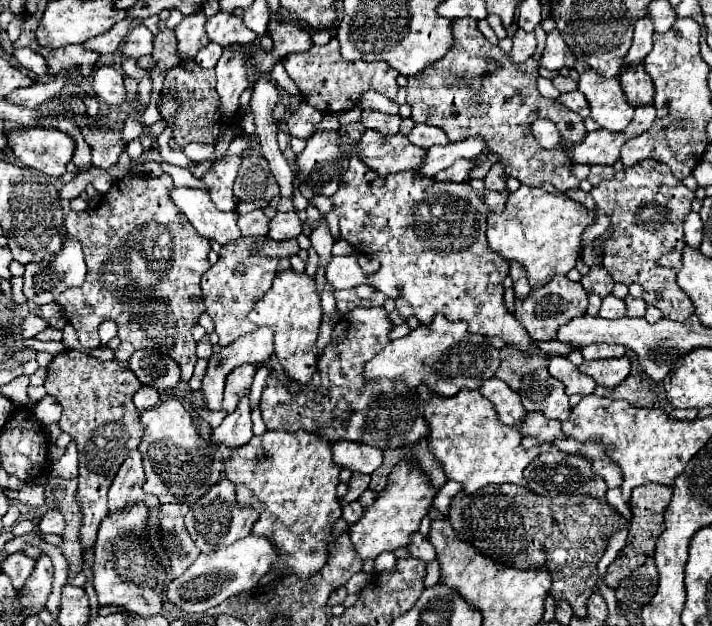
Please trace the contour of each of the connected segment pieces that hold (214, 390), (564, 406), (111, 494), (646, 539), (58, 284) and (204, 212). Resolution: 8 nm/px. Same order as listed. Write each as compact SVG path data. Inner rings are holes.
M256 328L234 340L208 360L208 370L202 380L202 394L208 410L220 410L226 376L238 364L262 364L274 352L274 332L270 328Z
M546 368L538 370L534 378L536 380L530 384L528 390L520 390L524 408L528 412L542 410L548 418L564 422L570 416L570 404L562 382L552 378Z
M132 450L128 458L124 460L124 464L120 466L108 490L108 512L112 514L132 502L144 502L150 506L158 506L160 502L142 490L144 482L146 482L146 476L142 468L142 454L138 450Z
M642 484L638 486L632 496L630 496L630 510L632 510L632 520L630 520L630 532L628 532L628 542L626 546L620 550L618 558L608 566L602 582L608 588L616 588L618 582L626 576L630 576L636 568L640 568L648 556L654 554L654 546L656 546L656 538L664 532L664 512L666 506L670 502L672 496L672 488L664 486L664 484Z
M66 238L62 250L42 264L28 264L24 272L24 294L30 302L42 306L56 300L60 292L72 286L82 286L86 264L82 246L74 238Z
M174 186L170 190L170 198L204 238L210 240L214 238L220 244L234 242L240 238L240 230L236 226L238 214L218 210L208 192L188 186L180 186L180 188Z

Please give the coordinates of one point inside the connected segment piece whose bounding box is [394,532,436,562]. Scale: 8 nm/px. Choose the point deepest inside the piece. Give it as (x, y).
(420, 548)

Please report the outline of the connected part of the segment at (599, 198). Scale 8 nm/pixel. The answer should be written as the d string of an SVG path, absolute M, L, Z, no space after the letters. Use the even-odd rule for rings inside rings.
M648 158L626 168L624 180L602 180L590 194L596 206L610 216L610 230L614 230L614 236L602 242L604 268L616 282L638 282L644 288L646 304L660 308L664 318L686 320L694 312L694 304L676 284L676 274L682 268L682 248L686 246L682 222L692 210L694 190L676 180L666 164Z

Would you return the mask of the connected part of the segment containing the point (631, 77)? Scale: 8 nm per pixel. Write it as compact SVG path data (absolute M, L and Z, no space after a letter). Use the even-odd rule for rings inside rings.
M642 62L624 66L622 74L620 74L620 82L624 86L630 106L636 108L636 106L652 104L654 86L652 86L652 78L646 74L646 68Z

